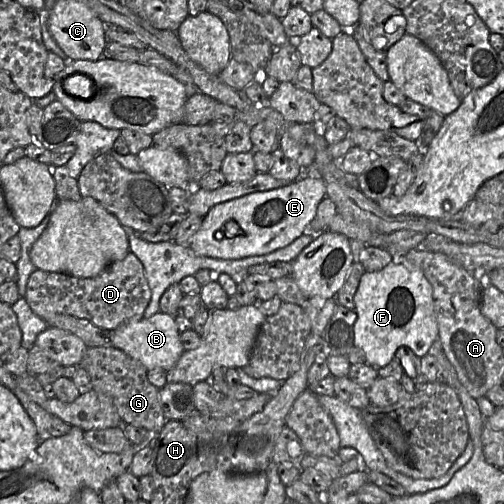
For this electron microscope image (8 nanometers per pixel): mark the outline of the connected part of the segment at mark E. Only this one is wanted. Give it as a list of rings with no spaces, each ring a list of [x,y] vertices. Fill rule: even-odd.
[[[306,177],[281,188],[251,193],[219,203],[203,218],[201,228],[193,235],[188,246],[199,256],[224,260],[269,254],[288,246],[308,232],[319,203],[327,197],[326,191],[326,184],[322,179]],[[230,222],[238,226],[240,234],[227,234]]]

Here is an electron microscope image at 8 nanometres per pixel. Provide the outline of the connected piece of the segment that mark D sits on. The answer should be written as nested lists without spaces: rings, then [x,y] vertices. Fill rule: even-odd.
[[[130,252],[125,259],[112,263],[93,278],[78,278],[37,268],[28,279],[24,298],[43,320],[59,314],[70,315],[111,331],[143,318],[151,300],[151,290],[142,263]]]

